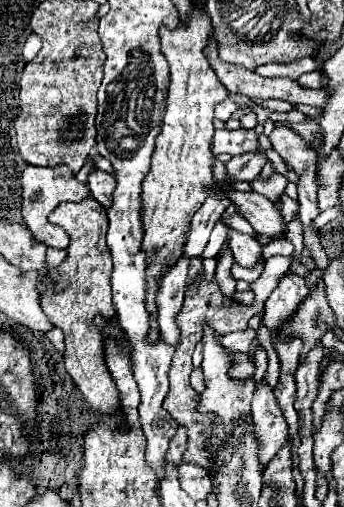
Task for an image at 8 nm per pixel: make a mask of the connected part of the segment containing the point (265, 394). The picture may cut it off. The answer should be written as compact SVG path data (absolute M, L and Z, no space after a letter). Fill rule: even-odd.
M266 382L256 386L252 400L252 420L254 436L258 440L260 472L264 474L270 460L288 442L288 424L282 416L280 406L274 400L274 392L266 386Z

